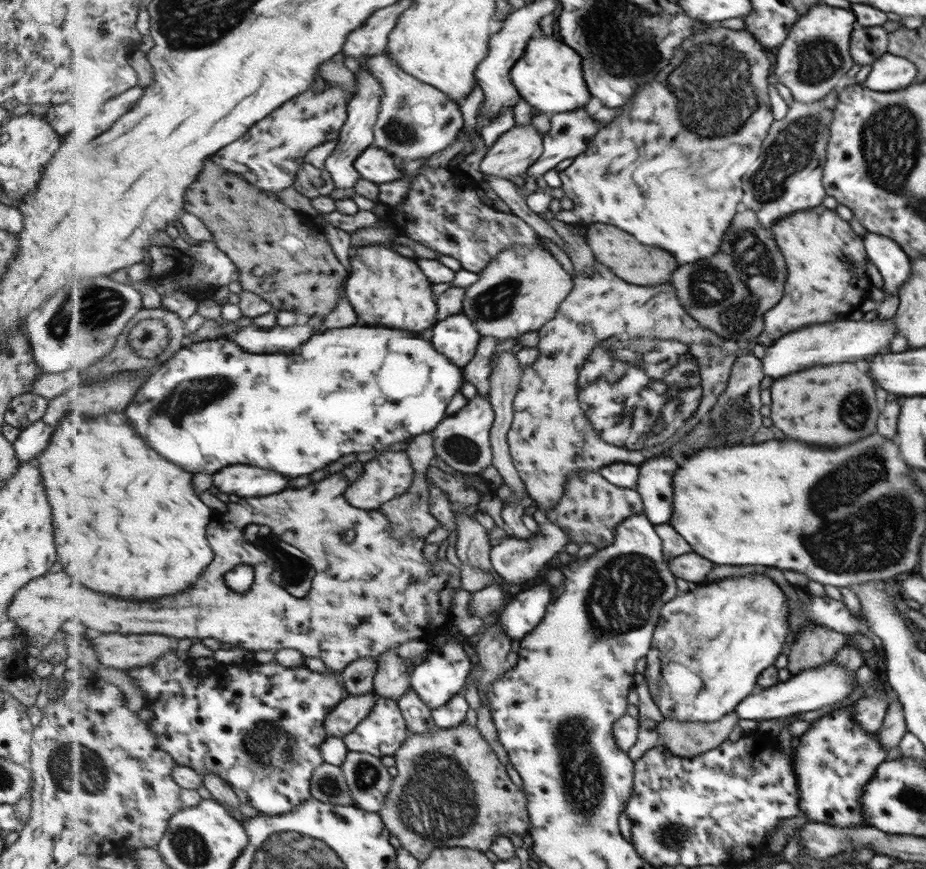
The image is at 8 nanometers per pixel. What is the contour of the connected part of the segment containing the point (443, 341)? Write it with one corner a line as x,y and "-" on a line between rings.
465,313
457,314
436,323
429,334
435,349
451,361
464,367
474,361
482,334
473,319

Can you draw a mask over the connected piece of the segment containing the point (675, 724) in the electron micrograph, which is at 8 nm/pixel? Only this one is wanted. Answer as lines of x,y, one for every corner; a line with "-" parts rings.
735,713
711,723
664,719
657,723
657,730
662,738
662,746
672,755
694,758
709,753
709,750
714,750
727,741
738,721

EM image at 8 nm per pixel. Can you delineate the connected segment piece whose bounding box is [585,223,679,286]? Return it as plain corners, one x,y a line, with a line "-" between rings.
593,223
585,227
585,238
590,248
594,251
596,260
605,262
607,268
615,270
615,274
630,284
641,286
655,286
663,284
671,278
671,274
677,270
677,260
673,254
661,248
643,246
639,240
635,240
625,230
619,230
617,226
603,226
603,223

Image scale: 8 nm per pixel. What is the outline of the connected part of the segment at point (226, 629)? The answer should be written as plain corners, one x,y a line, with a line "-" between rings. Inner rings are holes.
355,460
353,463
342,468
345,468
345,470
341,470
339,474
333,474
333,476
329,476
329,478
317,482
317,484
311,484
311,486
307,486
307,488
283,490
283,494
275,494
275,498
273,498
273,494
271,494
271,496
267,496
267,498
243,498
243,502
239,502
239,504
235,504
235,502
227,504
227,506
229,506
227,514
221,514
221,516
215,514
215,520
211,522
211,526
209,526
209,530
207,530
207,536
211,538
211,548
215,550
215,562
207,568
207,574
203,574
203,578
201,578
191,590
187,590
187,592
183,592
183,594
179,594
179,596
175,596
175,598
163,598
163,600
159,600
159,602
127,602
127,600
117,600
117,598
111,598
111,596
105,596
105,594
99,594
99,592
93,592
93,590
85,588
85,586
81,584
81,580
79,580
79,584
73,584
73,582
69,580
67,574
57,572
57,574
44,574
43,576
31,579
27,581
27,584
23,585
21,589
17,589
14,592
12,601
6,606
4,616
9,620
13,620
18,628
24,631
28,643
33,646
45,646
63,626
87,629
83,628
83,624
87,624
89,628
93,628
93,630
101,632
101,634
119,632
121,634
165,634
167,636
174,636
178,639
217,638
217,641
221,641
222,643
227,642
235,647
244,648
250,652
257,650
273,650
277,652
282,648
294,648
295,650
299,650
299,652
306,657
320,658
325,662
327,669
335,672
343,672
348,664
351,664
354,660
361,657
371,657
378,662
383,653
387,653
387,651
391,649
397,649
400,644
407,642
407,640
426,640
432,644
433,640
437,638
437,635
439,635
442,630
450,627
453,620
453,594
461,589
461,570
448,561
439,561
437,559
436,563
429,562
429,560
423,556
423,548
425,548
425,544
427,543
425,543
425,539
422,538
422,536
394,538
392,536
392,530
394,529
392,522
381,510
377,512
378,509
363,510
359,507
355,508
355,506
351,506
351,504
347,502
347,498
345,498
345,492
347,492
347,488
355,484
359,476
363,474
364,464
-
258,522
263,524
275,524
275,526
269,526
269,528
272,528
275,535
291,543
293,546
300,548
311,558
311,564
315,566
317,576
315,576
315,582
312,582
309,598
297,598
288,590
285,590
285,588
272,581
273,568
275,568
273,560
261,549
251,544
244,535
245,526
257,524
-
345,530
353,530
355,532
355,537
350,543
344,542
341,537
-
239,564
251,565
256,572
255,582
249,592
235,592
232,588
229,588
229,585
226,583
225,575
227,572
231,572
231,570
239,566

